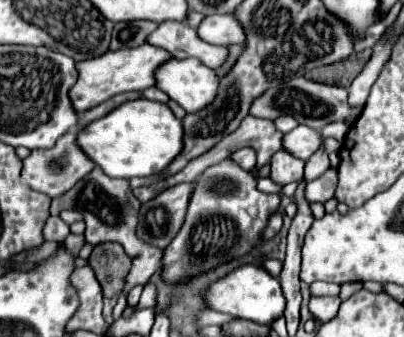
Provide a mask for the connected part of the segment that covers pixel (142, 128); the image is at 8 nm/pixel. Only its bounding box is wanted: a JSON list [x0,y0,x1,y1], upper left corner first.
[77,97,185,179]

